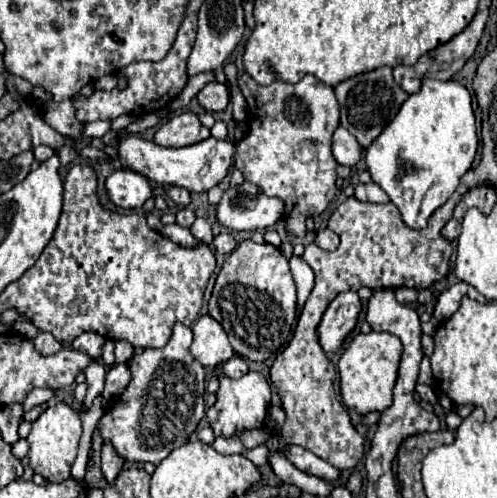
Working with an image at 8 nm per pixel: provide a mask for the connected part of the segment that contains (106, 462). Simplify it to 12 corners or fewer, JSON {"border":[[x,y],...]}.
{"border":[[109,442],[101,450],[107,482],[115,480],[125,460]]}

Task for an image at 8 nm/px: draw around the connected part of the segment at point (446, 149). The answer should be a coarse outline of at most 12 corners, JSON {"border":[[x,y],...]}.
{"border":[[423,80],[367,148],[373,182],[423,230],[471,168],[469,92]]}

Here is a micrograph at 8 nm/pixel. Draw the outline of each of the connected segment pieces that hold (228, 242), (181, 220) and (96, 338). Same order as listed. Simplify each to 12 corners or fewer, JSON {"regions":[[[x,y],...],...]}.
{"regions":[[[231,234],[213,238],[213,246],[219,254],[231,254],[237,242]],[[191,206],[179,208],[177,224],[189,228],[195,222]],[[85,332],[73,340],[73,350],[99,360],[105,338]]]}

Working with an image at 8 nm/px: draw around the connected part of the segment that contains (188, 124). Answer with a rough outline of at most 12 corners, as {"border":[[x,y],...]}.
{"border":[[193,112],[171,118],[153,142],[181,148],[211,136]]}

